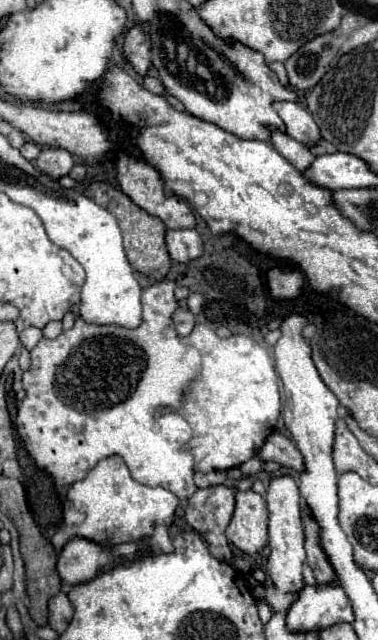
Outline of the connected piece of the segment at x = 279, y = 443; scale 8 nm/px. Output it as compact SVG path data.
M275 429L267 441L263 443L261 451L257 453L257 457L261 461L275 461L283 467L291 467L295 471L303 471L305 465L303 465L303 457L299 453L299 449L295 447L293 439L285 433L285 431L279 431Z

